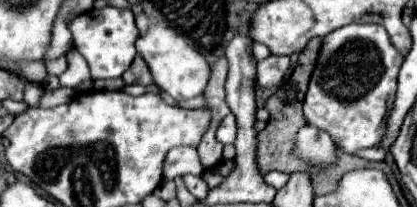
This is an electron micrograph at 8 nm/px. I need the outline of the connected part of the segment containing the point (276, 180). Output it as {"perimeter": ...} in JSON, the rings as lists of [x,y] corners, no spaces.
{"perimeter":[[[270,172],[270,174],[266,174],[264,176],[264,180],[266,180],[266,184],[270,184],[270,186],[274,186],[276,190],[280,190],[286,182],[288,182],[288,174],[284,174],[284,172]]]}

